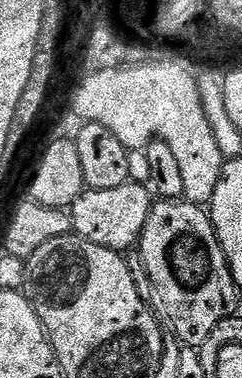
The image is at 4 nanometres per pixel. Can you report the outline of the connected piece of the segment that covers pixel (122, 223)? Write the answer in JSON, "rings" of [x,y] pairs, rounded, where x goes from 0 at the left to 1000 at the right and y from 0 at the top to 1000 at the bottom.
{"rings":[[[537,479],[492,489],[492,500],[355,500],[293,550],[298,619],[463,664],[529,667],[529,653],[570,651],[620,545],[624,505],[595,484]]]}

